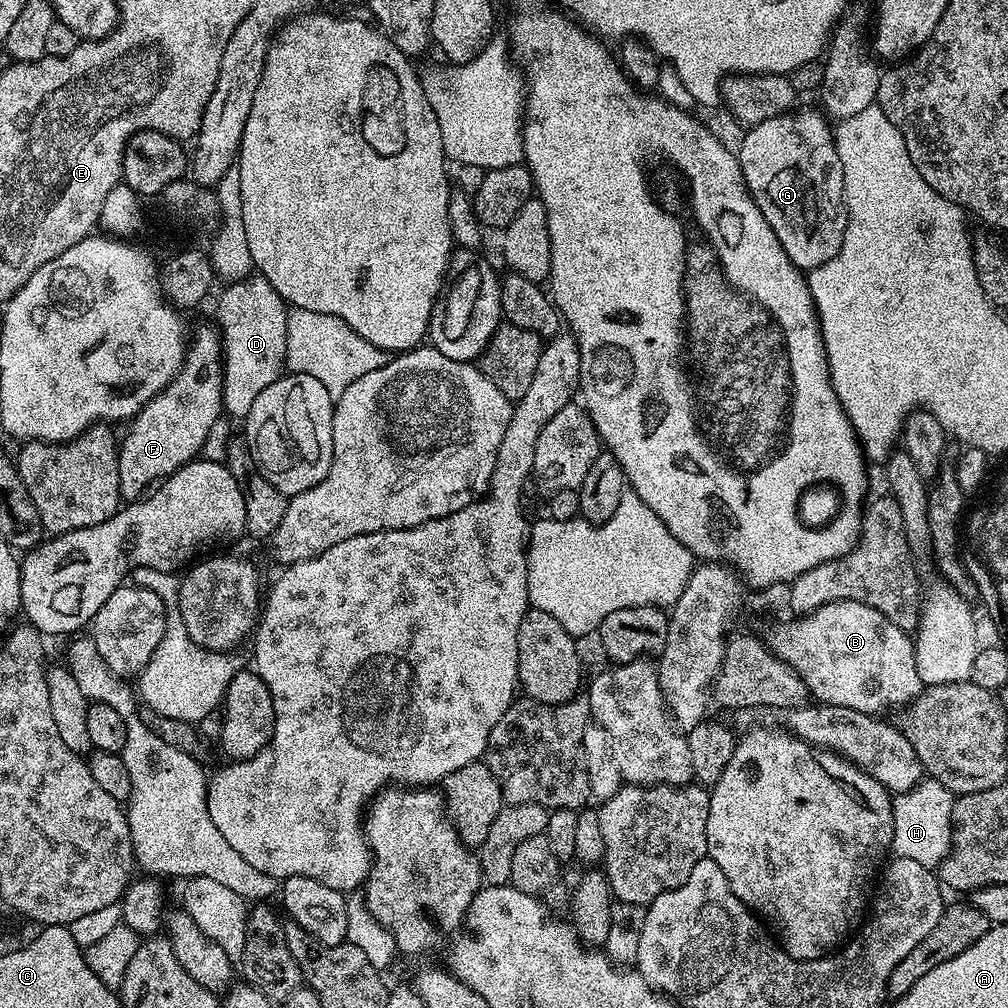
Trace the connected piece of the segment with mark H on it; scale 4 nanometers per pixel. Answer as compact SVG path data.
M925 778L909 792L901 792L892 801L894 838L891 851L902 858L914 858L922 866L935 869L952 848L954 794L938 781Z

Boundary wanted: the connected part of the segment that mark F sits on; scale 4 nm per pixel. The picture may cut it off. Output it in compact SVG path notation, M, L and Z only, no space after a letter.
M215 327L200 328L193 336L191 333L184 365L178 374L139 414L132 417L127 425L128 437L119 441L118 486L121 501L141 499L157 482L174 475L181 466L203 453L214 422L221 420L224 412L223 385L224 353L220 333Z

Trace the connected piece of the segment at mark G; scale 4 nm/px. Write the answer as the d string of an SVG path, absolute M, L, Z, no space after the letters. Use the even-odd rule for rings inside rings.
M804 108L801 112L791 110L785 112L782 116L775 116L761 124L755 124L754 127L747 129L743 134L745 136L741 138L740 148L738 147L740 175L744 181L744 185L748 188L748 192L752 196L752 200L758 206L758 210L762 210L762 218L766 218L766 222L770 224L770 230L774 230L774 234L778 238L778 242L782 242L782 250L786 250L790 262L794 262L794 266L801 270L811 270L822 266L826 262L830 262L830 258L834 258L834 254L838 254L838 250L842 246L842 238L846 234L846 226L848 225L848 208L844 204L842 162L838 158L838 150L836 149L836 141L834 139L834 128L830 123L829 117L825 116L823 111L816 109L815 112L812 108Z

